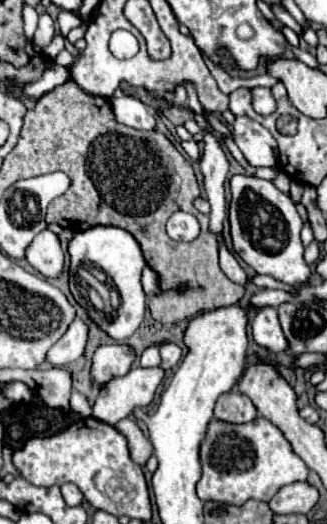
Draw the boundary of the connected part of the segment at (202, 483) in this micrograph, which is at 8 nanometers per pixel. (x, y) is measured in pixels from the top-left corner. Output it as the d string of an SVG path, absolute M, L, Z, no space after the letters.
M255 418L247 424L227 424L213 420L207 438L201 446L203 476L197 482L197 494L205 500L241 506L249 498L269 502L283 486L293 482L307 482L309 470L305 462L293 452L281 430L267 418Z

